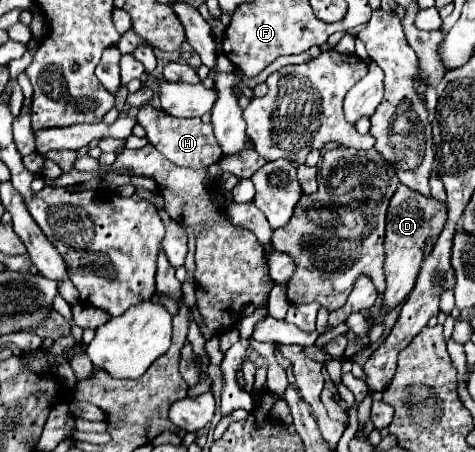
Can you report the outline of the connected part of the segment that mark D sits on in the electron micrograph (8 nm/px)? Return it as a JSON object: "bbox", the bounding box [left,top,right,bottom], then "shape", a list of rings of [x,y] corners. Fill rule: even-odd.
{"bbox":[383,183,447,309],"shape":[[[399,183],[387,209],[387,231],[385,231],[387,289],[383,293],[385,309],[393,309],[395,305],[403,303],[405,297],[411,293],[415,279],[419,275],[419,267],[423,263],[425,243],[427,239],[437,239],[441,235],[445,221],[447,221],[447,205],[443,201],[421,195],[419,191],[413,191],[403,183]]]}

